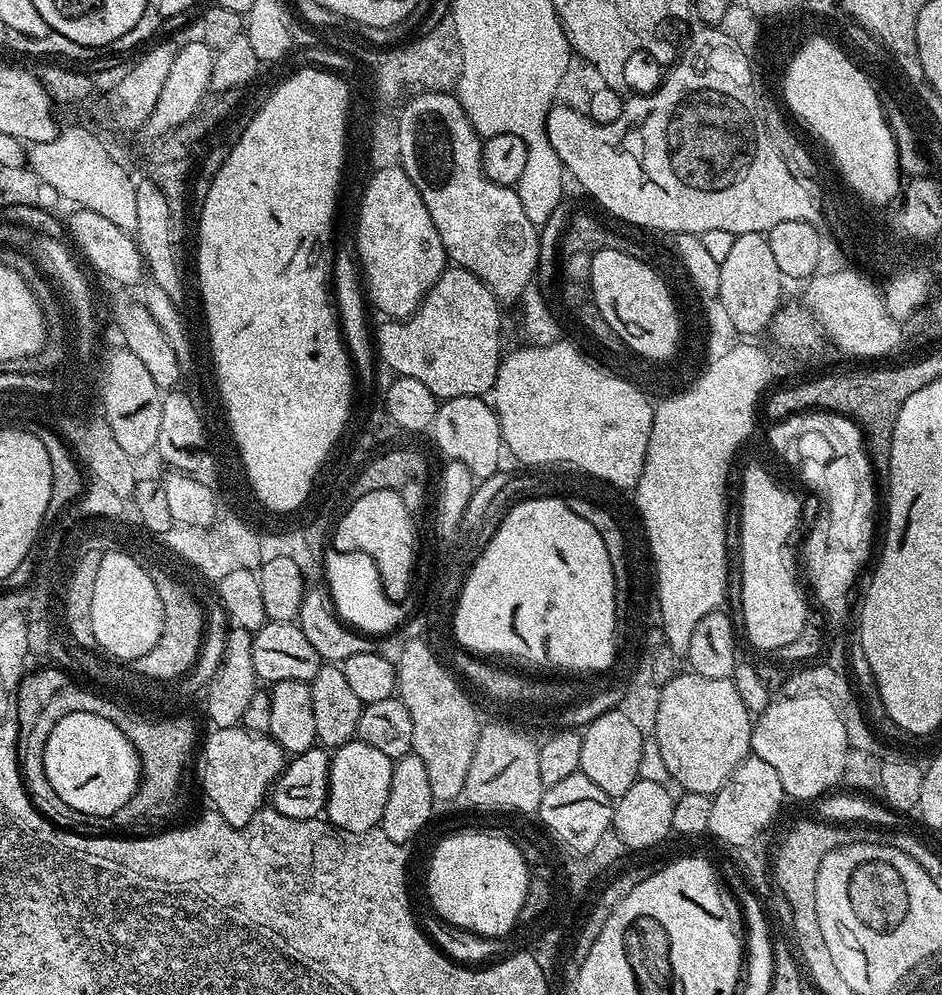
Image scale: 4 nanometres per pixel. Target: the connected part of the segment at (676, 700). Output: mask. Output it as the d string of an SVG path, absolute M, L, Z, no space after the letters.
M688 670L666 682L660 688L654 734L658 738L658 750L662 750L669 777L677 780L683 791L712 796L751 753L753 723L753 713L742 706L742 698L738 698L738 690L734 690L731 679L702 678Z

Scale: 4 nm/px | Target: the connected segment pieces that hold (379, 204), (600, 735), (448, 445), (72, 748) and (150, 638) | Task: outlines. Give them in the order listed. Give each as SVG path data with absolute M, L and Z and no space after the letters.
M403 168L378 169L370 176L360 200L354 239L362 283L373 309L376 307L384 318L406 320L416 313L424 295L444 273L446 257L442 238L438 238L434 222L430 222L430 210L426 210L418 186L410 182Z
M619 710L595 715L591 723L582 732L582 758L580 773L594 786L613 798L619 798L640 779L638 761L642 758L644 736L640 726L629 721Z
M463 396L443 401L436 409L430 436L436 439L444 458L462 462L462 466L467 466L477 481L485 480L501 471L500 423L495 407L483 396Z
M72 713L58 721L45 748L45 772L55 793L84 818L111 818L140 785L140 756L118 726L99 714Z
M112 555L104 560L90 605L90 617L93 618L97 649L105 648L110 655L125 662L154 650L154 642L158 642L162 634L163 606L154 582L149 583L140 568L125 556Z

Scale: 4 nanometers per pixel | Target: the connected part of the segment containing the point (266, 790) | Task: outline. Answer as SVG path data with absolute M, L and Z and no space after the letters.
M243 726L216 728L208 737L203 737L198 752L198 782L200 778L204 796L212 803L209 805L215 812L230 826L241 828L265 807L285 765L285 750L271 736L263 732L249 732Z

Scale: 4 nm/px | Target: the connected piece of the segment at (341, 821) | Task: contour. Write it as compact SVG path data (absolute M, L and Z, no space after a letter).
M359 738L346 742L331 753L328 766L328 803L326 819L333 828L345 834L373 831L386 810L394 761L382 750Z

